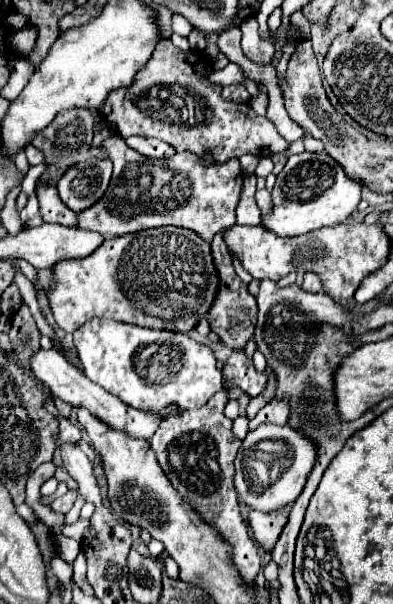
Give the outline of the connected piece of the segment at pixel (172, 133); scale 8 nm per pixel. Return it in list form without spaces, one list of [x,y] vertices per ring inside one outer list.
[[[164,39],[158,43],[158,49],[146,69],[134,77],[132,85],[126,89],[114,89],[106,97],[106,103],[100,107],[100,115],[106,125],[124,139],[132,135],[156,137],[170,143],[176,151],[192,151],[196,155],[210,149],[214,159],[220,163],[246,153],[264,155],[286,151],[288,143],[266,117],[252,111],[250,103],[240,105],[222,99],[222,87],[206,81],[208,69],[210,63],[200,51],[180,51],[170,39]]]

